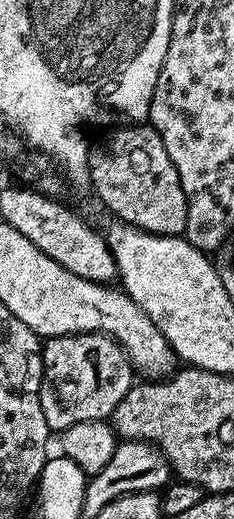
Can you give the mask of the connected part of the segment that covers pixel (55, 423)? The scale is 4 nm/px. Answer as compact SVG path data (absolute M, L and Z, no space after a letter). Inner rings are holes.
M88 331L85 335L60 335L48 340L43 347L43 377L41 378L41 404L43 417L47 417L50 432L60 433L79 421L108 420L119 401L135 383L133 364L125 356L125 350L112 337L104 333Z

